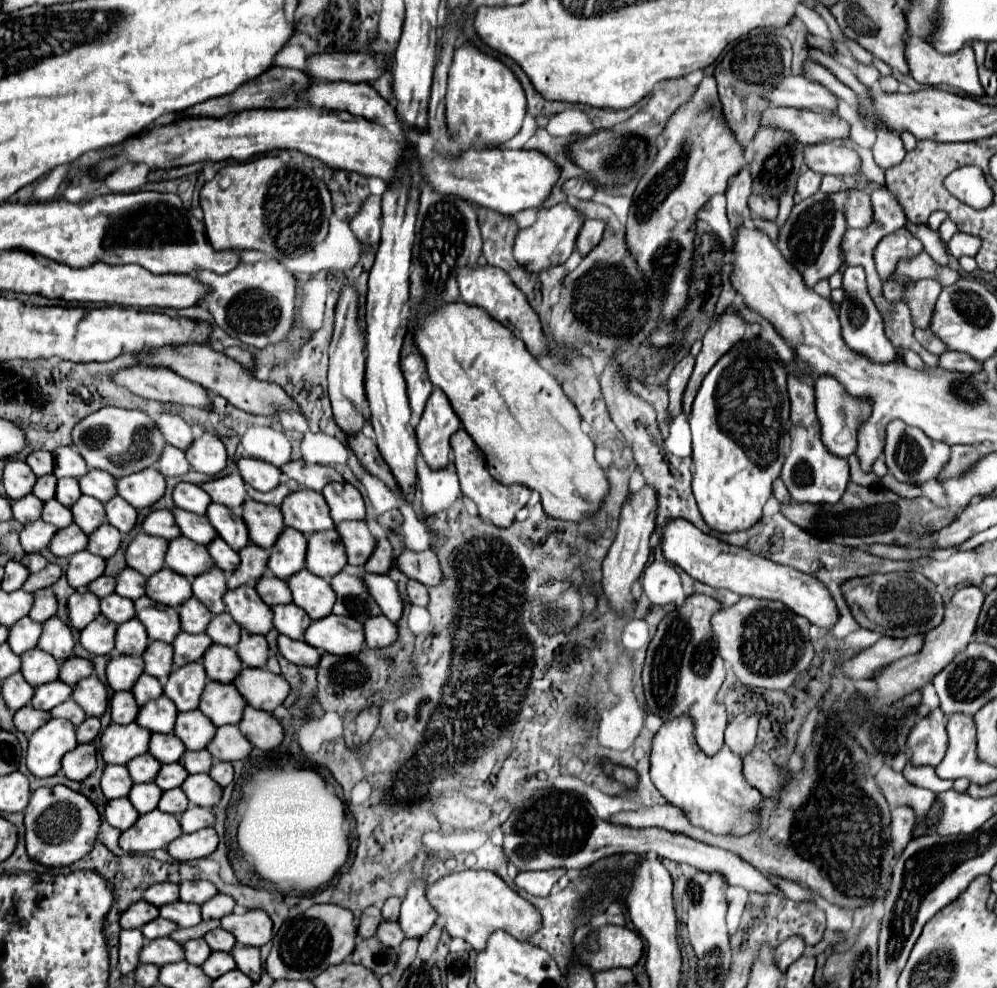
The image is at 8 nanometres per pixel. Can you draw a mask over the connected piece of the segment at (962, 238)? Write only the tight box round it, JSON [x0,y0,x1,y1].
[946,232,980,258]

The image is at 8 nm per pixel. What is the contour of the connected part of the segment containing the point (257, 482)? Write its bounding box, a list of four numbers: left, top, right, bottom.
[236,458,282,492]

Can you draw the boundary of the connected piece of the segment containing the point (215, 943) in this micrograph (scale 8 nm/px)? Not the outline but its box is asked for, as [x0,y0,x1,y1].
[204,928,236,952]

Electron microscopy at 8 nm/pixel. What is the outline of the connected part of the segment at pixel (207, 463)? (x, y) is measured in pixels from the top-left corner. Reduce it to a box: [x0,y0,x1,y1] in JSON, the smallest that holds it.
[186,432,226,476]

